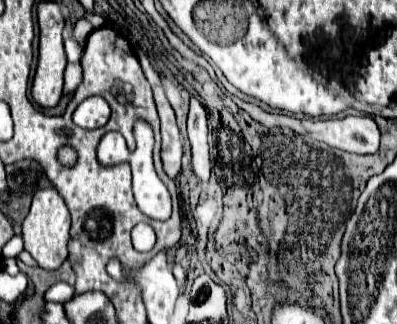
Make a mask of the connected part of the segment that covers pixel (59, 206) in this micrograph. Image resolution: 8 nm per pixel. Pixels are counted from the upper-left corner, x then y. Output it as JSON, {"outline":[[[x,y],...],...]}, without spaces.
{"outline":[[[44,187],[38,189],[32,197],[32,207],[22,223],[22,239],[24,239],[24,249],[36,259],[36,263],[42,269],[54,271],[58,269],[68,255],[68,237],[70,237],[70,213],[64,203],[64,199],[56,193],[54,187]]]}

